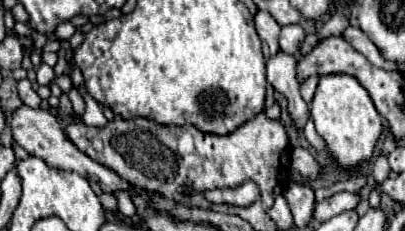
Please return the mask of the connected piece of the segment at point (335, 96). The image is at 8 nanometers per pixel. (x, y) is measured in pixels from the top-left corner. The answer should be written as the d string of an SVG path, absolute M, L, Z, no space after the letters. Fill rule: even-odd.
M331 73L319 79L311 101L311 117L317 133L325 139L327 149L343 169L353 169L361 161L369 159L383 131L383 117L377 113L367 89L347 73Z

